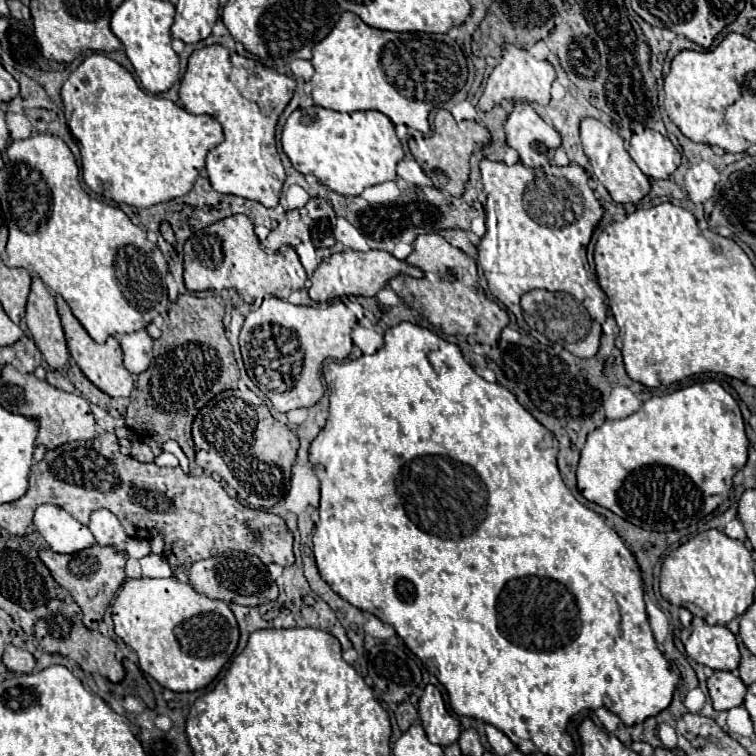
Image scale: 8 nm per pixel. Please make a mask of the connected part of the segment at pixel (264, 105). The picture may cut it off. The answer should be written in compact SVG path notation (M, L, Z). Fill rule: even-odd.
M209 45L199 51L195 51L189 57L187 71L181 79L179 87L179 97L183 101L183 107L187 113L193 115L211 115L215 117L225 133L225 141L217 145L215 149L209 151L207 155L207 173L211 187L217 193L227 193L227 195L237 195L245 197L251 201L257 201L265 207L277 207L279 197L281 197L281 187L285 181L285 169L281 165L277 147L275 147L275 127L279 121L279 115L291 101L295 91L295 79L281 75L273 69L263 67L257 59L237 55L235 51L223 47L223 45Z

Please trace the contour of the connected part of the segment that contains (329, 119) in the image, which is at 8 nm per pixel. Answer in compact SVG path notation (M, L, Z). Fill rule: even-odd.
M309 107L297 109L291 113L283 127L281 145L285 155L289 157L291 165L303 175L315 175L319 183L327 185L339 195L361 195L365 187L379 185L385 181L393 181L397 177L395 165L405 157L403 147L395 135L395 125L387 115L381 111L353 111L353 113L339 113L325 107Z

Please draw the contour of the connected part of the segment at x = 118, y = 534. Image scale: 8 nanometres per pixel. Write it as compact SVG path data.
M97 509L91 513L89 529L99 545L111 545L111 547L121 547L127 539L127 533L119 519L107 511L107 509Z

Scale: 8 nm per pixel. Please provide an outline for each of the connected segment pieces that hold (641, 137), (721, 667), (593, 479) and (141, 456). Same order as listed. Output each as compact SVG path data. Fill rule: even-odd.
M653 129L635 133L627 151L637 167L651 179L669 179L681 163L681 153L675 145Z
M699 617L693 621L695 627L685 641L687 655L715 671L737 671L741 655L733 633L727 627L707 625L705 621L699 621Z
M705 381L705 383L695 383L691 387L685 387L685 389L679 389L679 391L673 391L669 395L659 395L659 397L651 397L647 399L641 409L635 413L635 415L629 415L627 419L619 419L619 421L605 421L601 427L597 427L593 433L589 433L587 437L587 443L581 451L581 459L579 459L579 467L577 467L577 487L579 487L579 493L591 501L591 503L597 503L601 507L607 507L611 509L615 515L623 517L625 521L637 525L637 527L643 527L643 529L649 529L649 531L673 531L673 529L685 529L693 523L697 523L699 519L707 517L713 509L717 509L727 497L729 497L729 491L733 487L733 475L745 467L747 463L747 435L745 435L745 423L743 423L743 417L741 417L741 411L739 411L739 405L737 401L715 381Z
M133 441L133 445L131 445L131 457L135 457L137 461L145 461L145 463L151 463L155 459L153 451L143 441Z

